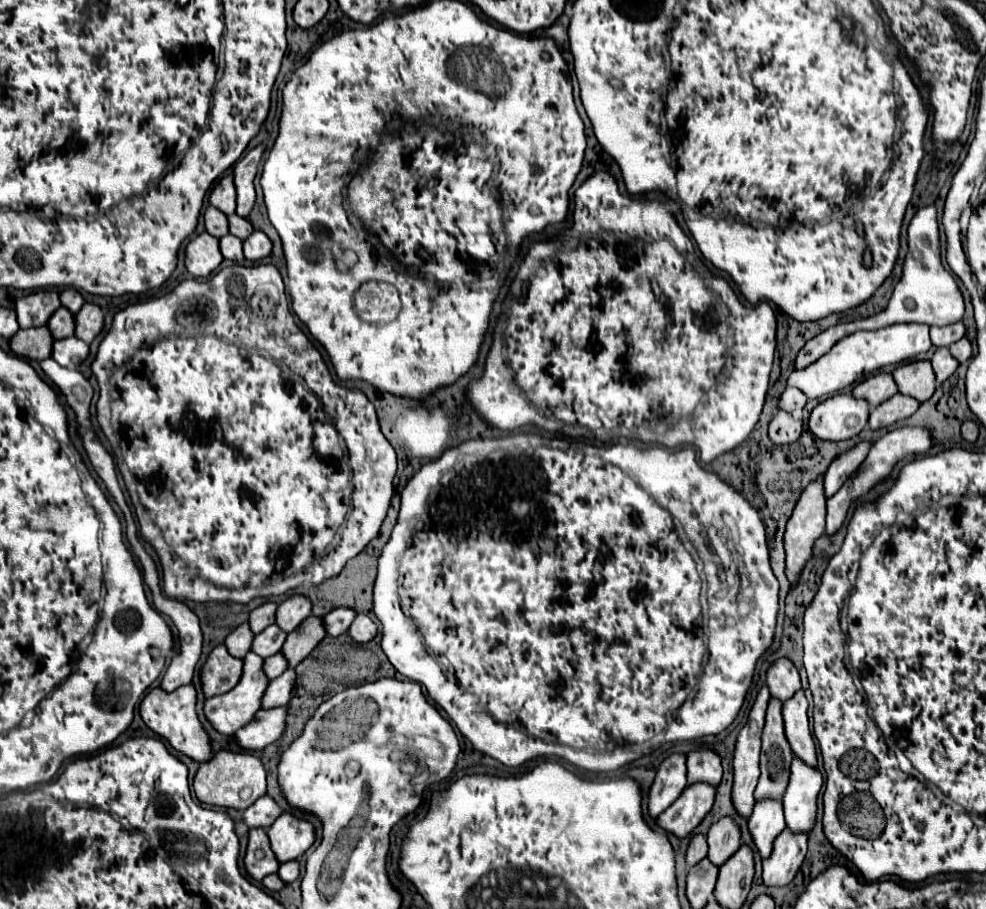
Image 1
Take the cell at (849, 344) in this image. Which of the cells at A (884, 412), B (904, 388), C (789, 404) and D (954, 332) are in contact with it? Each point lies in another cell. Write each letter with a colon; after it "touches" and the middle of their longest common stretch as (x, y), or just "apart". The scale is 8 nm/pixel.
A: apart
B: touches (910, 359)
C: touches (799, 390)
D: touches (929, 336)

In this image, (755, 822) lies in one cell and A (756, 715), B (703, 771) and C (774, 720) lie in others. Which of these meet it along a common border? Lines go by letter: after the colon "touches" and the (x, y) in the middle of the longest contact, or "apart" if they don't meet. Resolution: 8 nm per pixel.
A: touches (752, 810)
B: apart
C: touches (769, 799)

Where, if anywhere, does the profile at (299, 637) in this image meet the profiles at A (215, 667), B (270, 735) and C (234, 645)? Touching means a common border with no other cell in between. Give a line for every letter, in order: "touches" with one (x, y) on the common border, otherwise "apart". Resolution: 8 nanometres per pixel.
A: apart
B: apart
C: apart

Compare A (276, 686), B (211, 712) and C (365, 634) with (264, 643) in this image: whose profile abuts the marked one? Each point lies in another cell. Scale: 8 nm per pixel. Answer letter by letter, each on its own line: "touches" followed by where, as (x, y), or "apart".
A: apart
B: touches (257, 655)
C: apart

